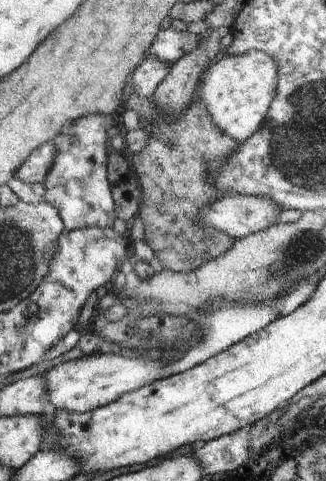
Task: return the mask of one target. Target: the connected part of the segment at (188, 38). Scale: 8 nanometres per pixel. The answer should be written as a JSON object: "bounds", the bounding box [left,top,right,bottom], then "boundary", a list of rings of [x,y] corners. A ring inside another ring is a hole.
{"bounds":[148,27,200,66],"boundary":[[[171,27],[160,29],[155,41],[148,50],[149,56],[154,56],[168,66],[173,65],[179,58],[192,52],[200,43],[199,36],[189,31],[173,30]]]}

